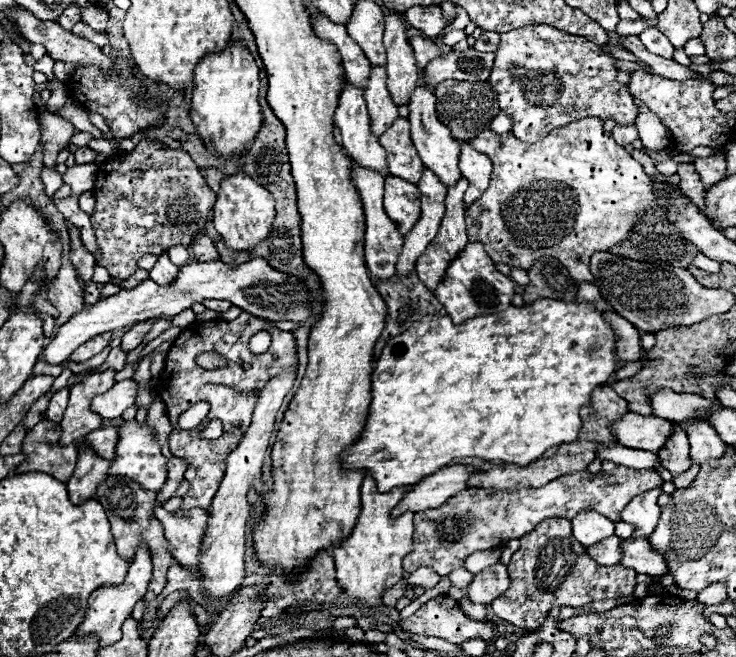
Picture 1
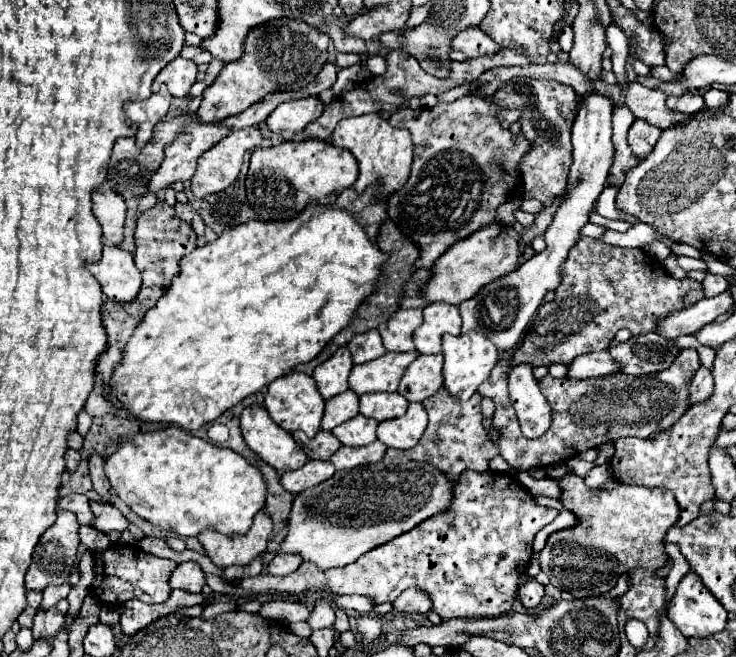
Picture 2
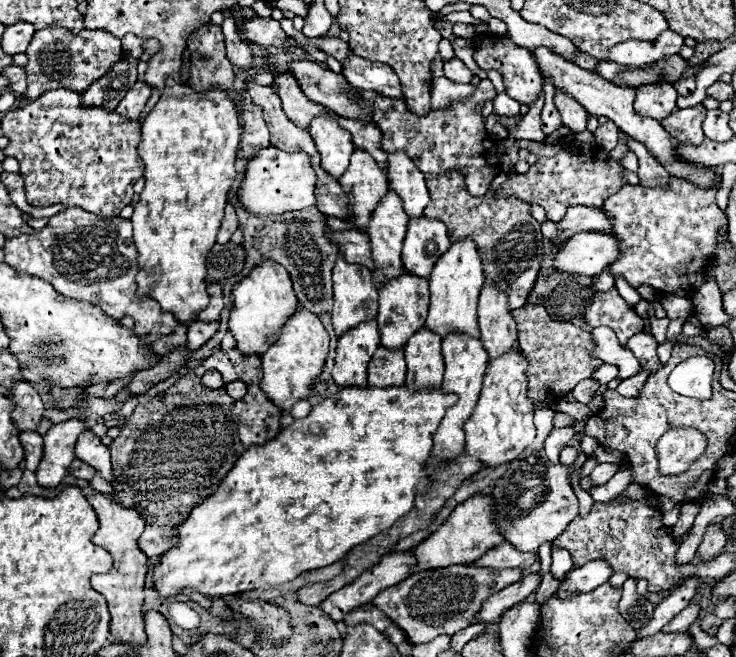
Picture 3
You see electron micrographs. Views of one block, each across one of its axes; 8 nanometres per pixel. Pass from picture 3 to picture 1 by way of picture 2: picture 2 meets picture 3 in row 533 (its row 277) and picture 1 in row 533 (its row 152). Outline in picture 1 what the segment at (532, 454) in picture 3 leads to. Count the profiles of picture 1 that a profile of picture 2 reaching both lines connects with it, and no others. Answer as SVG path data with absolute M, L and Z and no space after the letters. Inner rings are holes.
M592 510L578 512L570 522L572 522L572 534L582 546L598 544L600 540L614 534L614 522Z

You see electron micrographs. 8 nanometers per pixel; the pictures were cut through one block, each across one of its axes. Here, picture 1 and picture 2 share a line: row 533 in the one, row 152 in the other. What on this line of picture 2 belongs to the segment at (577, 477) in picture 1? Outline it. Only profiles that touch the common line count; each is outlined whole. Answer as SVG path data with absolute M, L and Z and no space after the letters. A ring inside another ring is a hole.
M466 94L454 102L440 100L434 108L412 110L404 106L390 116L390 124L410 130L414 142L412 174L404 188L396 190L390 196L390 218L410 240L420 244L422 254L416 260L416 268L432 268L432 264L454 242L468 238L472 232L492 224L498 206L510 198L512 190L516 190L516 184L522 178L520 164L522 158L530 152L530 144L522 132L518 136L512 136L510 130L500 128L500 122L496 120L498 110L500 108L494 104L492 96L480 98L478 94Z

